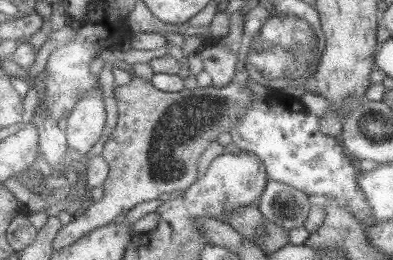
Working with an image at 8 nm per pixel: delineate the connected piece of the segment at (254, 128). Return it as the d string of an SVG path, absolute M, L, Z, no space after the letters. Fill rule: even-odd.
M281 90L269 92L265 97L253 94L252 105L237 119L230 134L235 146L261 159L268 179L291 185L308 196L323 195L345 202L367 229L375 224L365 193L357 183L359 168L356 162L344 154L339 138L327 136L321 131L319 117L311 115L299 98Z

